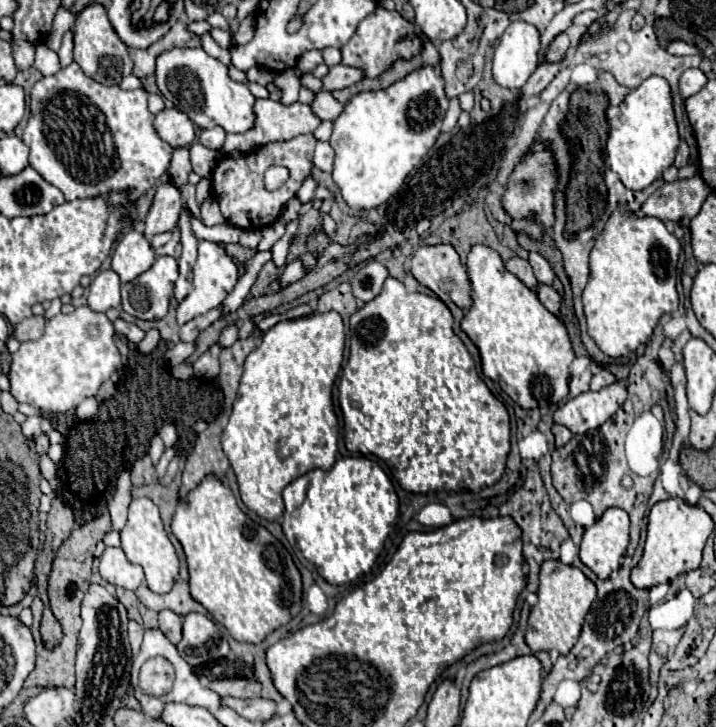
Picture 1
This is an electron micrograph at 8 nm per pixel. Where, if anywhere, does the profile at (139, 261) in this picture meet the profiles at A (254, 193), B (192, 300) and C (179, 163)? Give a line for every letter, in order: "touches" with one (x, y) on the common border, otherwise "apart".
A: apart
B: apart
C: apart

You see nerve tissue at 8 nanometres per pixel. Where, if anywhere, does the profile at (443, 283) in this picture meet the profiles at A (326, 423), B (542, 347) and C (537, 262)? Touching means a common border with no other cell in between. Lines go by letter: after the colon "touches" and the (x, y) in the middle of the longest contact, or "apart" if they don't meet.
A: apart
B: touches (469, 287)
C: apart

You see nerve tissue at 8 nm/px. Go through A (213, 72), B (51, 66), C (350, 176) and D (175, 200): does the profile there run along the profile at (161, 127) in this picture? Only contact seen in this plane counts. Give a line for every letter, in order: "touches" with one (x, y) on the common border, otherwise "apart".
A: touches (187, 115)
B: apart
C: apart
D: apart

